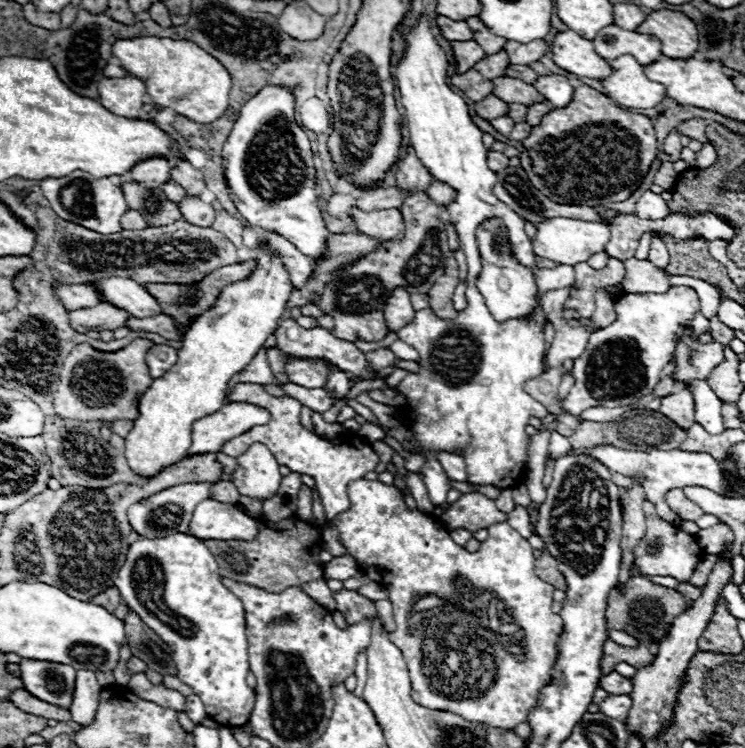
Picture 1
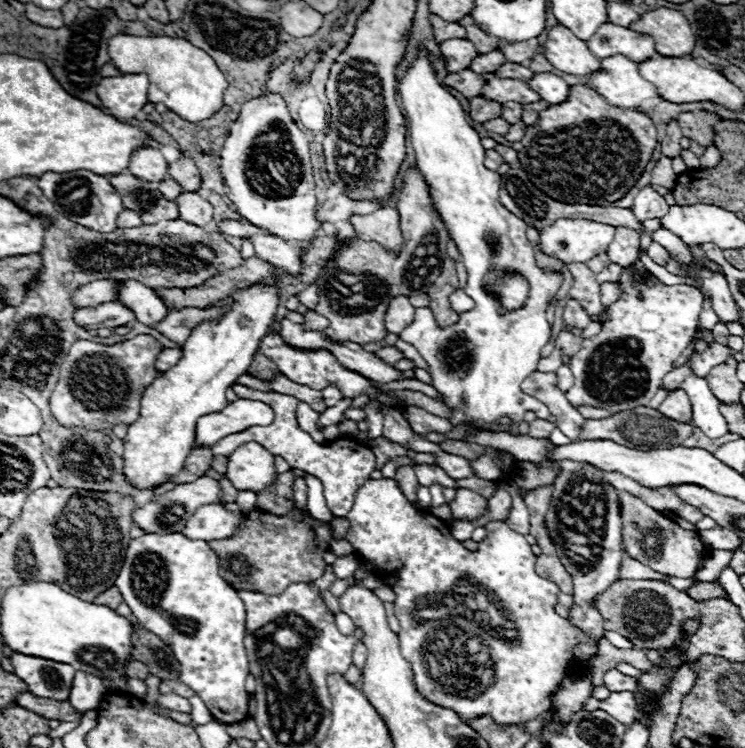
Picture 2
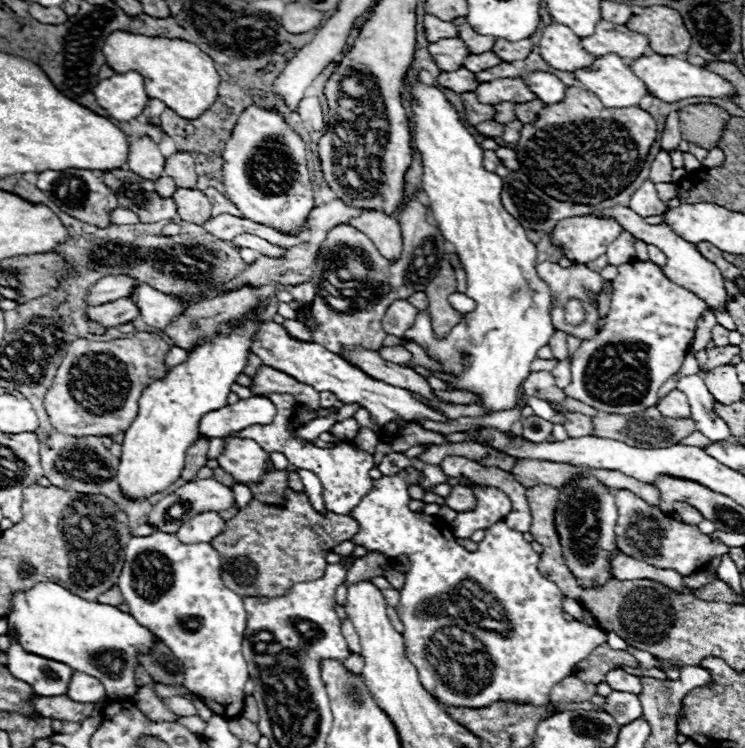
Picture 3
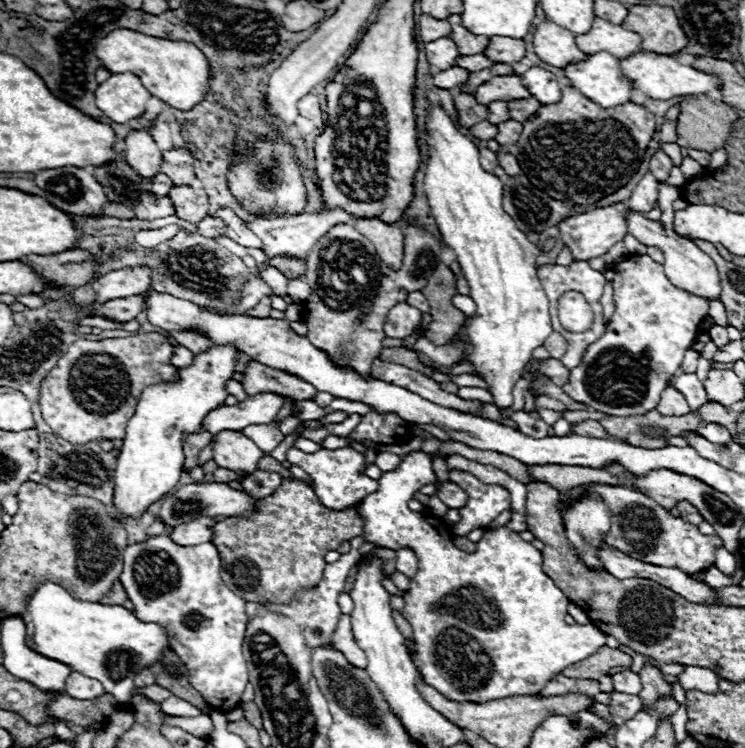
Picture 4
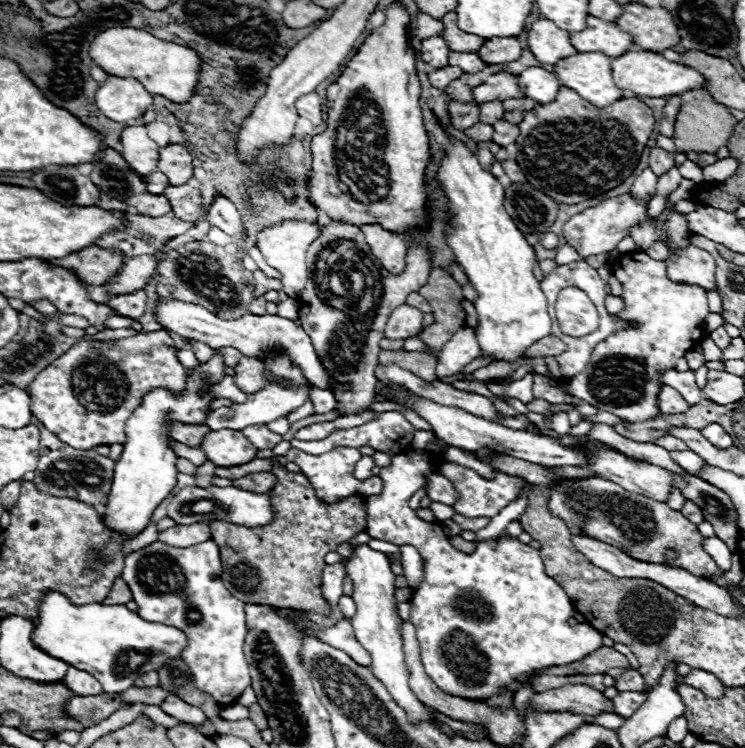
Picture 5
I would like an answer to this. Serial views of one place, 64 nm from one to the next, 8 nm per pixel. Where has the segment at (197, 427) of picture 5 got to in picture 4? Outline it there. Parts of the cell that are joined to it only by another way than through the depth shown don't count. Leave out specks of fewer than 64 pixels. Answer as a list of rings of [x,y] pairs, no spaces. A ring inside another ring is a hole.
[[[198,430],[196,434],[190,434],[190,436],[184,436],[184,454],[186,454],[186,462],[184,462],[184,468],[192,468],[192,466],[196,466],[196,456],[198,456],[198,452],[202,450],[202,448],[206,448],[208,444],[210,444],[210,440],[212,440],[212,436],[210,436],[210,432],[206,432],[206,430]]]

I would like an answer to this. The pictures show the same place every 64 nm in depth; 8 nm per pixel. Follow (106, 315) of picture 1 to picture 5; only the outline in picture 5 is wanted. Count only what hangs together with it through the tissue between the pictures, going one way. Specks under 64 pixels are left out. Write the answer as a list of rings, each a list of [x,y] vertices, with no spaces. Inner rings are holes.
[[[134,292],[130,296],[114,296],[108,304],[116,310],[116,314],[120,316],[128,316],[128,318],[140,318],[146,312],[146,292]]]

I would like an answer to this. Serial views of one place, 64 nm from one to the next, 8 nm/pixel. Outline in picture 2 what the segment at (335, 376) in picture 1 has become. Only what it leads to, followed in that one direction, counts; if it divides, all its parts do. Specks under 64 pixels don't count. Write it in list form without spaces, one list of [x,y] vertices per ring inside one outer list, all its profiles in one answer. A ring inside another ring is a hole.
[[[328,386],[328,388],[322,390],[322,398],[326,400],[326,404],[330,408],[330,406],[334,406],[334,404],[338,404],[342,400],[342,394],[340,394],[340,390],[336,386]]]

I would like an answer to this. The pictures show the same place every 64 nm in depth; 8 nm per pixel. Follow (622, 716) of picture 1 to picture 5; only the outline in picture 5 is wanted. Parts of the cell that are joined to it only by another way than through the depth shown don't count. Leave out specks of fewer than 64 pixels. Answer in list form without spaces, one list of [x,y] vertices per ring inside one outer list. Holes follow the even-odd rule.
[[[618,692],[618,696],[614,696],[614,712],[630,718],[642,706],[644,700],[644,692]]]

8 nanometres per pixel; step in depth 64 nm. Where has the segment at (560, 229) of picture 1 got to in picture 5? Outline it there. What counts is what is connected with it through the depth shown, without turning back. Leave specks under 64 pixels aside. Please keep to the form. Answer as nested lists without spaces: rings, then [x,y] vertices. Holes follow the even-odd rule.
[[[622,194],[618,198],[608,198],[592,208],[586,208],[584,212],[572,216],[564,224],[564,238],[584,258],[592,256],[592,254],[608,254],[616,248],[616,244],[622,238],[630,236],[630,230],[634,224],[642,224],[646,220],[648,220],[648,204],[634,198],[632,194]]]

